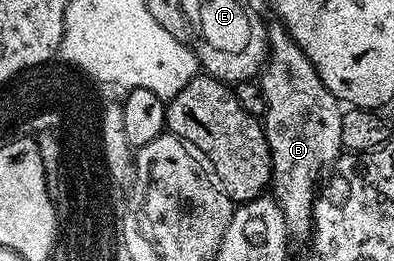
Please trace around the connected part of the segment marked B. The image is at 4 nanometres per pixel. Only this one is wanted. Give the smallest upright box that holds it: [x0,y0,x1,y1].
[259,18,344,239]

